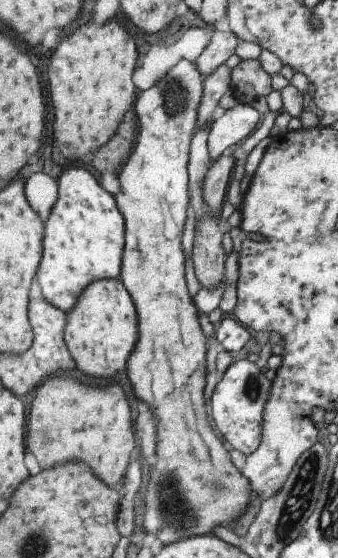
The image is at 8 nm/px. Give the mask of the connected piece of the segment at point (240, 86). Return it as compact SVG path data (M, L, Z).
M241 60L232 69L232 90L244 105L258 96L267 96L271 92L270 80L271 77L255 60Z

